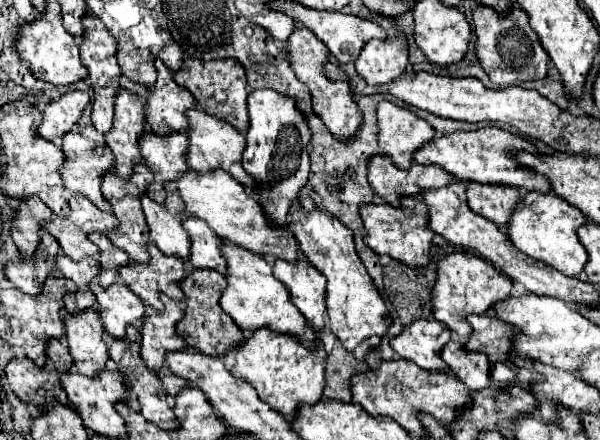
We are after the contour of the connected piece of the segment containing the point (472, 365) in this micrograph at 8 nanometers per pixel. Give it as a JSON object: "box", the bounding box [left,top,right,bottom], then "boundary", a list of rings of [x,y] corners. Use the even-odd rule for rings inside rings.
{"box":[452,350,490,390],"boundary":[[[460,350],[458,358],[460,362],[454,362],[456,366],[452,366],[452,370],[468,386],[468,390],[482,390],[490,386],[490,362],[484,354]],[[464,354],[468,356],[468,362],[462,358]]]}

